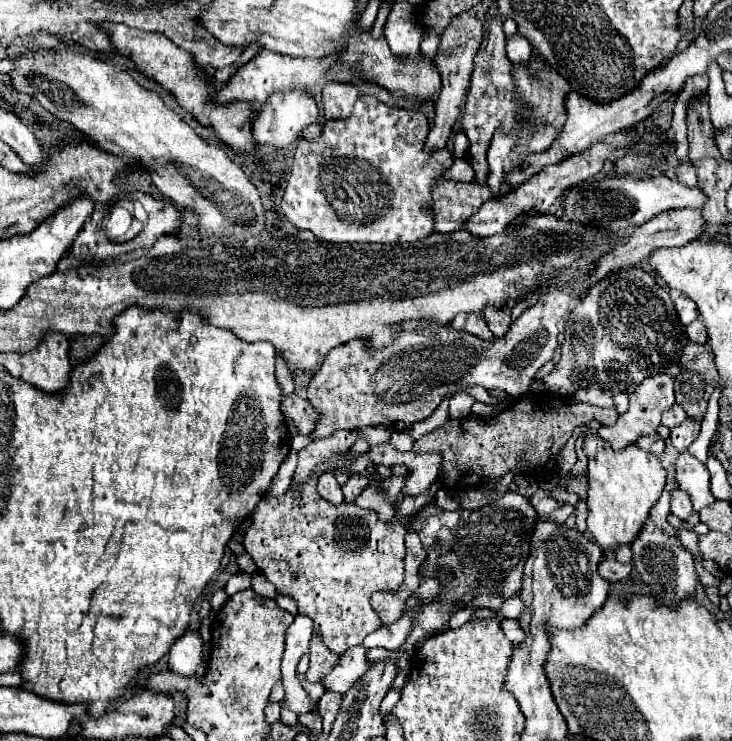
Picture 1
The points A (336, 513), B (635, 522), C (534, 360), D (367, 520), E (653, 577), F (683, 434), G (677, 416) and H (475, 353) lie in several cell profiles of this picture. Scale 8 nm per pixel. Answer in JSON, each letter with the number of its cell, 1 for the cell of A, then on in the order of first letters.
{"A":1,"B":2,"C":3,"D":1,"E":4,"F":5,"G":6,"H":3}

